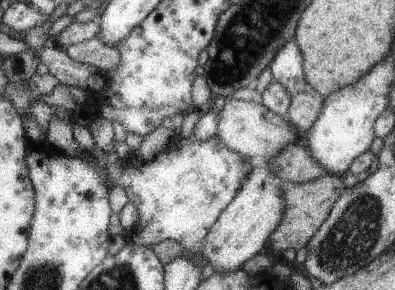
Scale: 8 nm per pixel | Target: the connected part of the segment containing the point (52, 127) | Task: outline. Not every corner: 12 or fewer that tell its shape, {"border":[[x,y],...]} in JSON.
{"border":[[51,117],[45,144],[68,158],[94,158],[72,136],[72,120]]}

